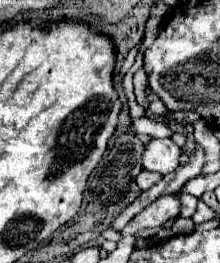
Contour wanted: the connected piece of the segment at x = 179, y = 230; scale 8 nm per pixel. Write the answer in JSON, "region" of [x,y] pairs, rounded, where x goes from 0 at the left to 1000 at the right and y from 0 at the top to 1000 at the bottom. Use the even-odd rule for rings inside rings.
{"region":[[[809,825],[777,875],[791,886],[786,894],[864,890],[882,878],[882,867],[886,856],[868,829]]]}

